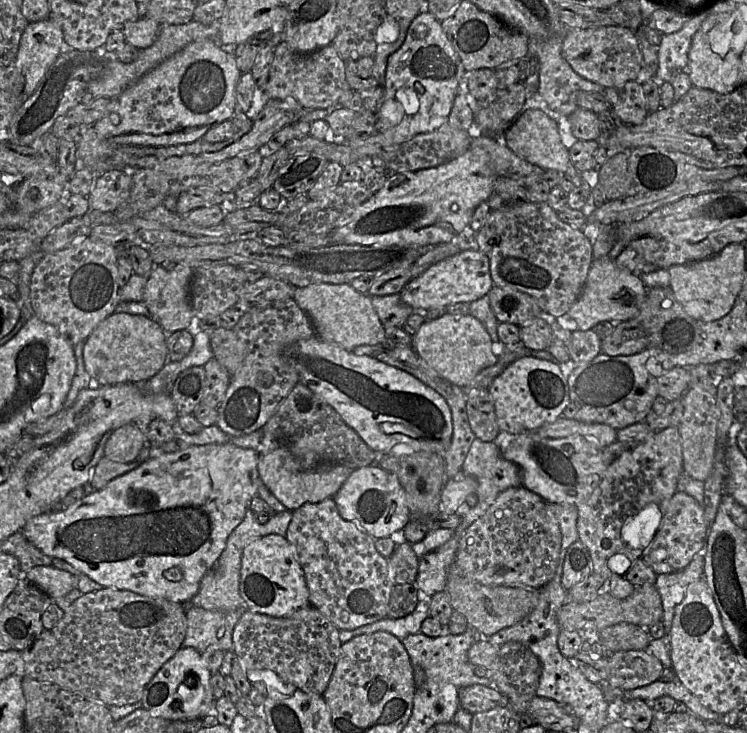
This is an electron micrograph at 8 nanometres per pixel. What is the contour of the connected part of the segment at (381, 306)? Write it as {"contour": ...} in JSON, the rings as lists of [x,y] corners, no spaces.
{"contour":[[[399,293],[386,296],[369,297],[384,328],[401,328],[413,312],[420,311],[405,304],[401,300]]]}

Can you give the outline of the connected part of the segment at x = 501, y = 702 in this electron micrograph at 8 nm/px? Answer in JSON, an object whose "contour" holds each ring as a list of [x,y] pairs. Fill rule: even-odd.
{"contour":[[[474,684],[461,689],[459,693],[460,708],[471,714],[487,711],[496,707],[509,705],[509,698],[495,687]]]}

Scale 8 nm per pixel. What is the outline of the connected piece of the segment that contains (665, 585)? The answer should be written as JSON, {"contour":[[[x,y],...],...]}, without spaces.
{"contour":[[[700,550],[684,569],[657,575],[655,586],[660,594],[665,634],[669,635],[676,606],[684,599],[688,587],[704,574],[706,550]]]}

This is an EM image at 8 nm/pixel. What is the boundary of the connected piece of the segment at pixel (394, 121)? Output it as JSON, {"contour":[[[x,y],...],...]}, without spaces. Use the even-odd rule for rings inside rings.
{"contour":[[[422,10],[411,22],[403,44],[387,60],[384,94],[375,109],[376,133],[400,144],[448,122],[466,70],[441,22]]]}

